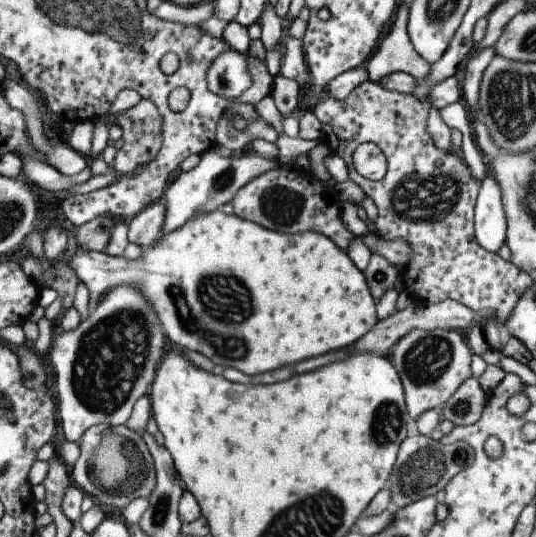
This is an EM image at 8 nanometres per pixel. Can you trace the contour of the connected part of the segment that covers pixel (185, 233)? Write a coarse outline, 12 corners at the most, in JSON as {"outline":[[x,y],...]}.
{"outline":[[222,211],[136,261],[72,267],[134,285],[170,345],[248,375],[376,323],[332,239]]}

